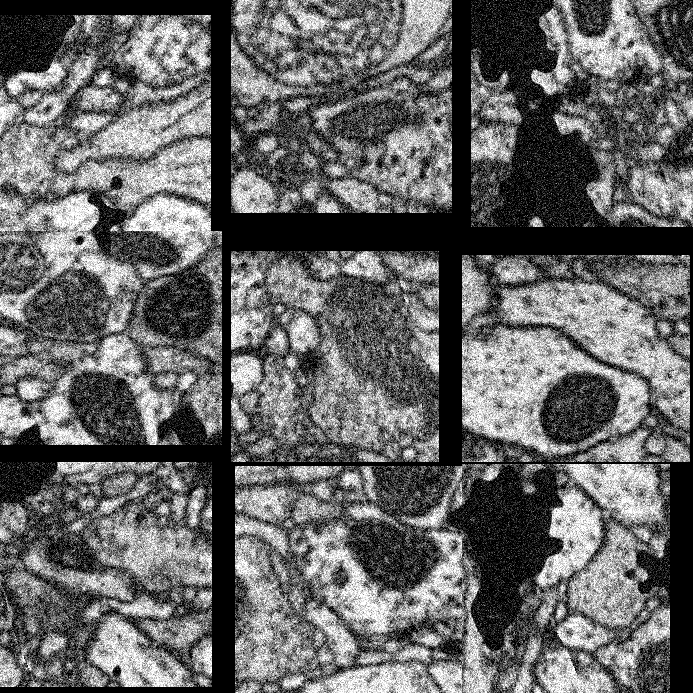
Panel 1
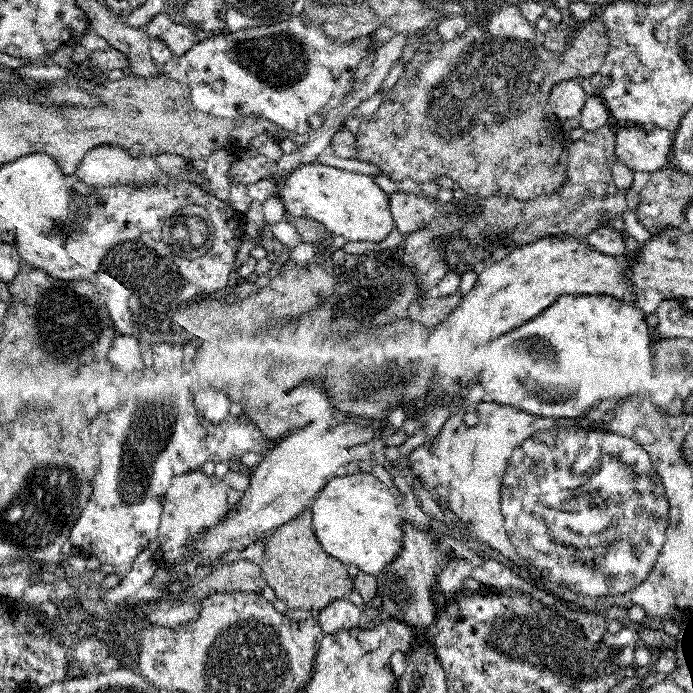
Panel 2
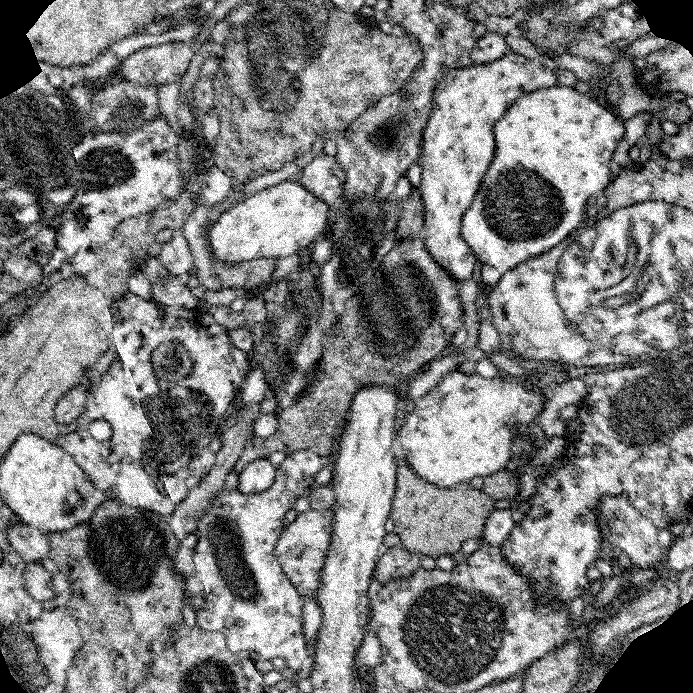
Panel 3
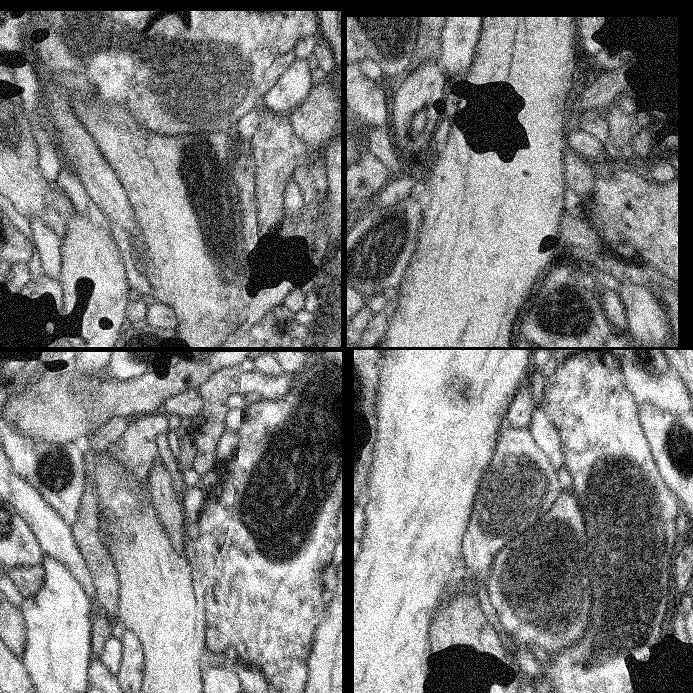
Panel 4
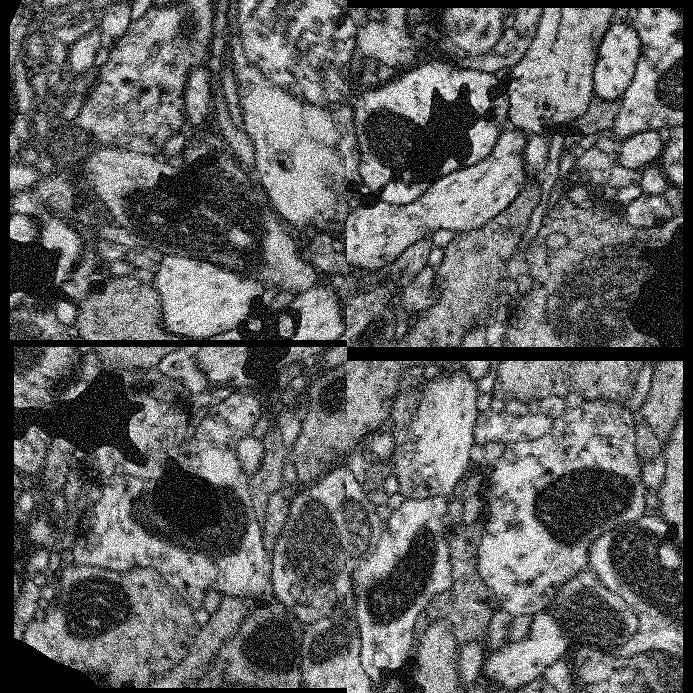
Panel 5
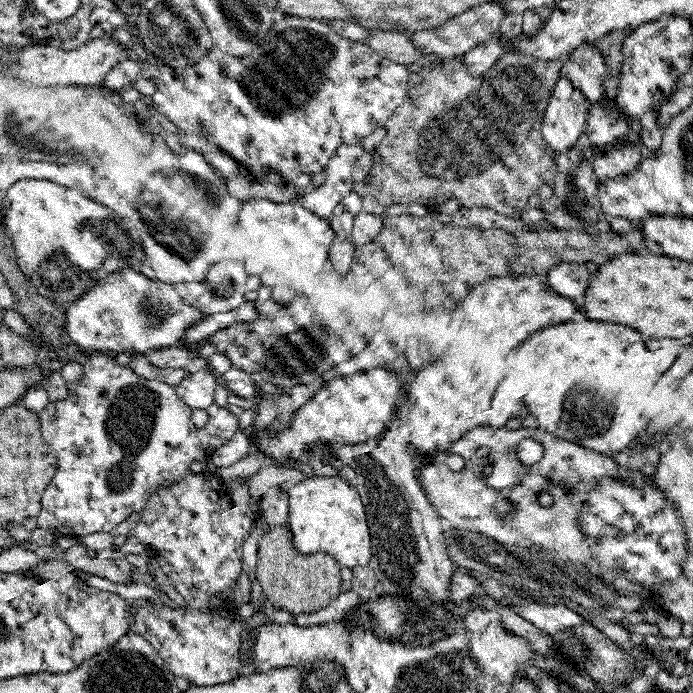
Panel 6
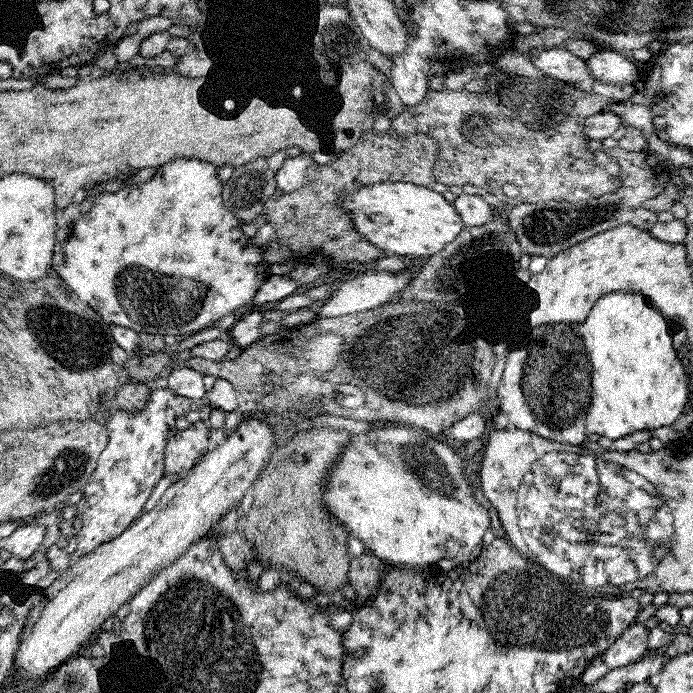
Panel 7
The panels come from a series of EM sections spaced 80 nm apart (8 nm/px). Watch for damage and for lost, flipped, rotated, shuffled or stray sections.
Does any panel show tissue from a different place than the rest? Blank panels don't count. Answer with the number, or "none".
4

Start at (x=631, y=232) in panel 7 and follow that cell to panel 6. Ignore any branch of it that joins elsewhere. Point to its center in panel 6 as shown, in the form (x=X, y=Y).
(x=452, y=401)

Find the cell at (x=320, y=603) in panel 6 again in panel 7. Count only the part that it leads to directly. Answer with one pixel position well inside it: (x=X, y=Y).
(x=286, y=522)

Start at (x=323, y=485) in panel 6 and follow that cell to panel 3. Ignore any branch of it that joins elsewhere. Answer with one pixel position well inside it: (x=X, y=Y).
(x=462, y=429)

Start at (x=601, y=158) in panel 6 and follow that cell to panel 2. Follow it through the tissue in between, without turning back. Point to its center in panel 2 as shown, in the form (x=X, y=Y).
(x=639, y=150)

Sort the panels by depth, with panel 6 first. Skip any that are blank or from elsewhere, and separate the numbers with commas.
6, 5, 1, 2, 3, 7

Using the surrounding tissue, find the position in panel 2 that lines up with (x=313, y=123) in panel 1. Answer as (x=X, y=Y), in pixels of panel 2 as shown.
(x=592, y=632)

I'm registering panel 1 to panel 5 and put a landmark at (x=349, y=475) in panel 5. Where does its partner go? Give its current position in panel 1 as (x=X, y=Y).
(x=194, y=500)

